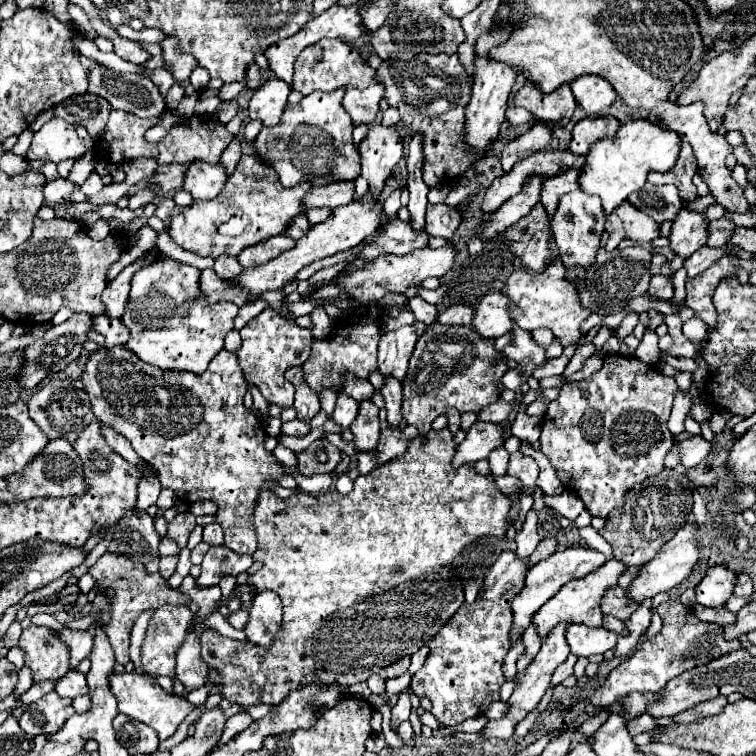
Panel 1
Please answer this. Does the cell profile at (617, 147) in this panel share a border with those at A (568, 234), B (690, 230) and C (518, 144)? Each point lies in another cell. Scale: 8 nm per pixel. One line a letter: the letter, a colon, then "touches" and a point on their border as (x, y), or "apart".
A: touches (597, 196)
B: apart
C: apart

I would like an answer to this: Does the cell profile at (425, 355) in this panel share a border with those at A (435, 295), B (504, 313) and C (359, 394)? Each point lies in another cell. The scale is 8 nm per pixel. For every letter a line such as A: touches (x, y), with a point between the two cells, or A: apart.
A: apart
B: touches (480, 333)
C: apart

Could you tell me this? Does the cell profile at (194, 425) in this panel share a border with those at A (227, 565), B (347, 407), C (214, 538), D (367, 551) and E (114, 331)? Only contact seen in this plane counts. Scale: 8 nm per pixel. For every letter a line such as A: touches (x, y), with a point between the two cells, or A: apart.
A: touches (235, 551)
B: apart
C: touches (222, 530)
D: touches (254, 522)
E: touches (114, 346)

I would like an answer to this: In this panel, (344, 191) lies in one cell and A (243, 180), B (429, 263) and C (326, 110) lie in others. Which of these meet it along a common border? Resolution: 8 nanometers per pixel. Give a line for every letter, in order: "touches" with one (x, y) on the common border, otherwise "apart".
A: touches (304, 200)
B: apart
C: touches (334, 182)

